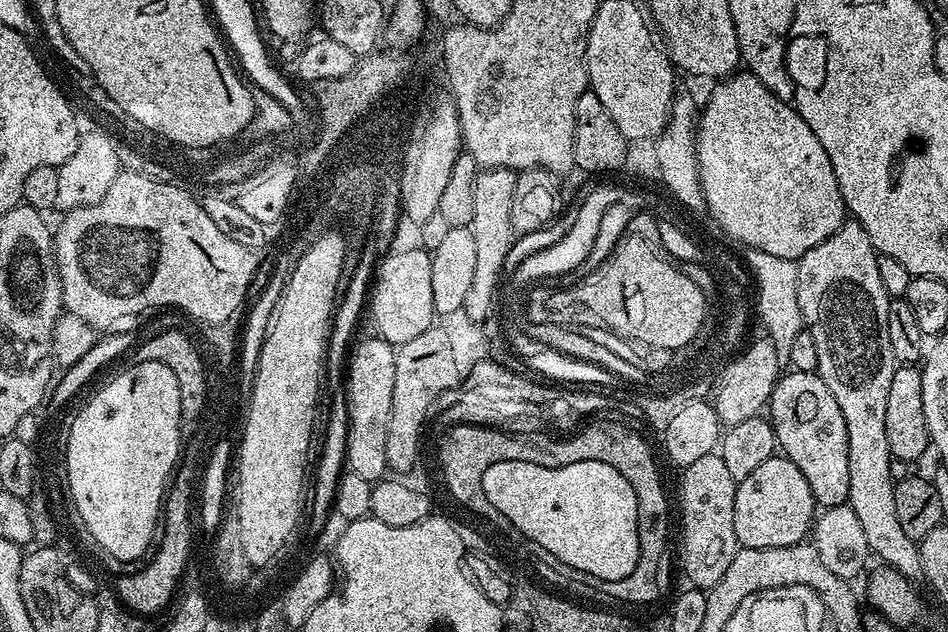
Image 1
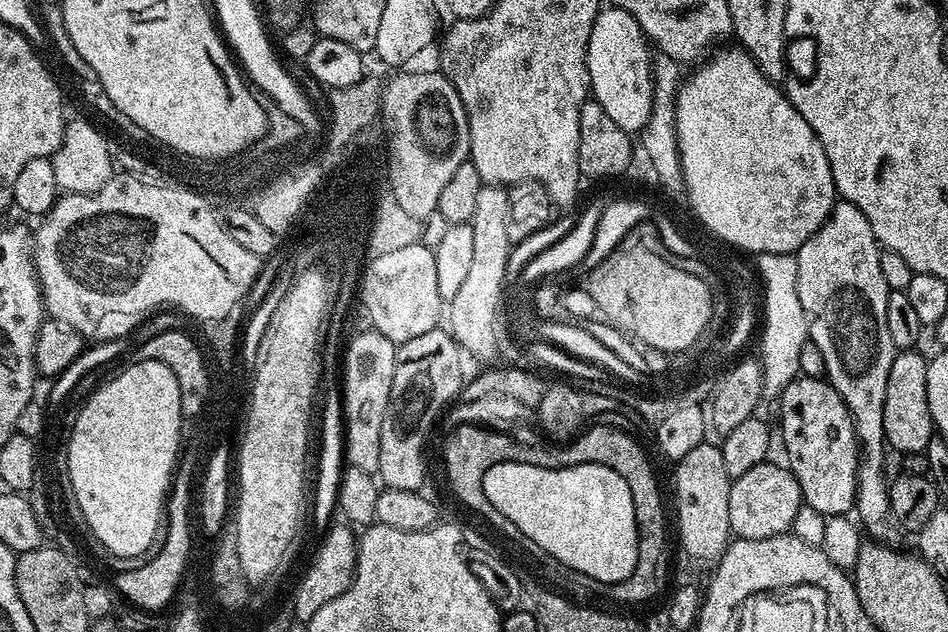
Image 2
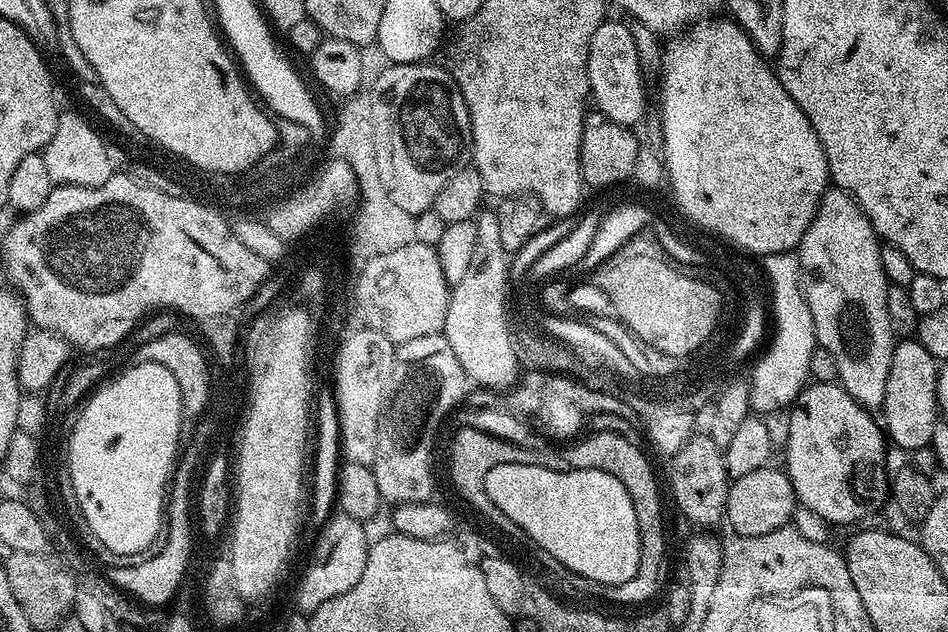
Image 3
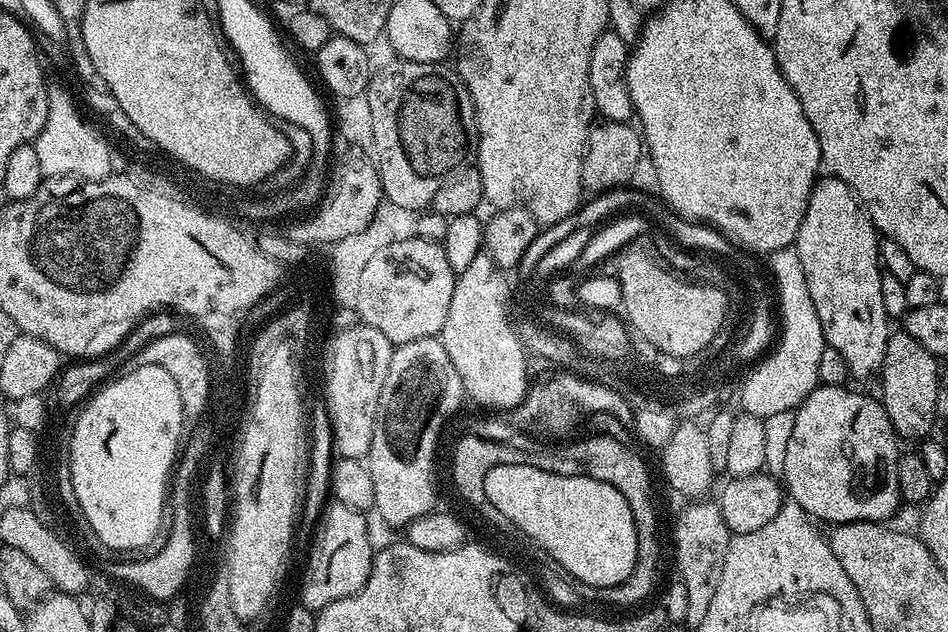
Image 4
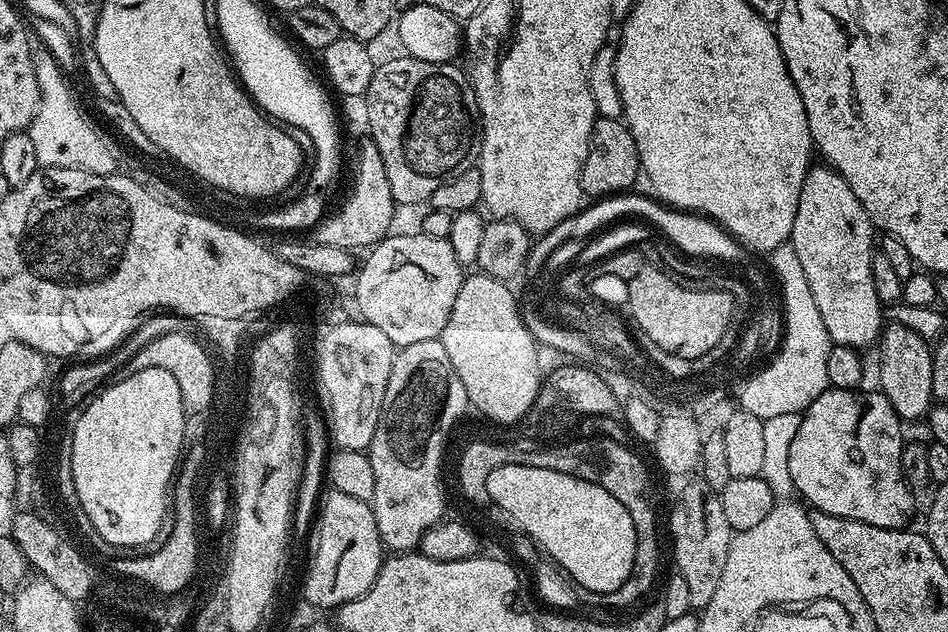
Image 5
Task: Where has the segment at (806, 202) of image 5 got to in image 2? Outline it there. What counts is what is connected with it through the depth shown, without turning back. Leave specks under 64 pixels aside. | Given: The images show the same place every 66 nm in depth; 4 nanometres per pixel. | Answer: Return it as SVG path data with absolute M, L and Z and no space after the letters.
M837 199L836 204L832 207L832 212L828 216L828 220L813 236L808 239L794 253L797 260L797 290L798 299L802 302L805 310L806 318L809 322L808 335L811 343L818 346L818 350L822 350L822 360L824 362L824 376L834 390L838 390L838 394L846 402L846 406L852 415L852 421L856 427L856 437L860 439L860 472L856 476L856 503L854 505L855 515L858 517L859 523L862 525L863 531L869 532L871 539L876 542L892 542L895 541L898 528L890 519L892 515L892 507L890 506L890 498L888 497L889 477L884 477L884 452L886 453L886 441L884 439L884 426L882 424L882 406L886 406L886 378L890 378L890 366L896 357L897 348L894 342L890 342L890 330L886 326L886 298L890 289L886 286L886 278L882 278L882 262L880 261L881 246L874 238L874 230L870 230L870 222L866 222L866 214L862 214L862 210L858 210L858 206L854 206L850 202Z

